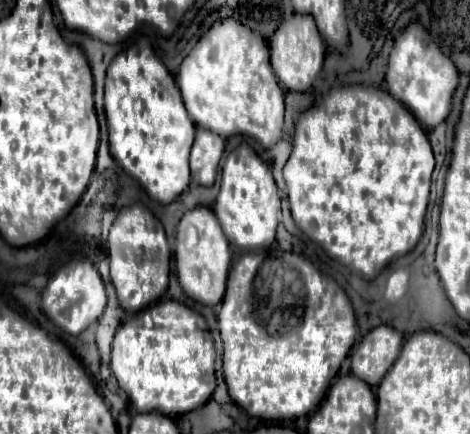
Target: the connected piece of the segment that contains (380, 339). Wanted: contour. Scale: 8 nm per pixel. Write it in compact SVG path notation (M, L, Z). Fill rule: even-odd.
M378 325L368 331L352 355L352 373L368 385L378 385L390 365L396 361L404 335L388 325Z

